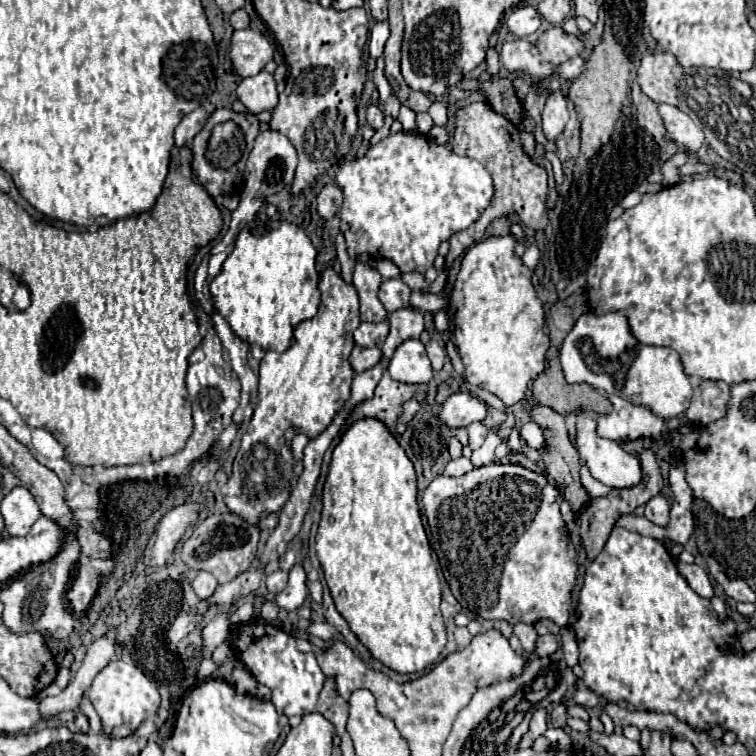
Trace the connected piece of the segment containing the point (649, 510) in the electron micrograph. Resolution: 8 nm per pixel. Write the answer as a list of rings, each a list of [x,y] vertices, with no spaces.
[[[658,494],[658,496],[652,496],[652,498],[648,500],[644,516],[646,516],[648,520],[652,520],[654,524],[668,526],[668,510],[670,510],[668,500],[666,500],[662,494]]]

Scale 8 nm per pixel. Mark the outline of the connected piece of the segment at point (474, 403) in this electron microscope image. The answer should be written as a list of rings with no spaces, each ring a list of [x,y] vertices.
[[[470,392],[452,394],[440,410],[440,420],[450,428],[462,428],[472,422],[482,422],[486,416],[486,404]]]

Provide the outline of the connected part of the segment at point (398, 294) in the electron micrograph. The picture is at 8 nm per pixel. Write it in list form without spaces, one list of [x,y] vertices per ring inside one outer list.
[[[398,278],[384,280],[380,286],[380,302],[386,306],[388,312],[408,308],[410,306],[410,288]]]

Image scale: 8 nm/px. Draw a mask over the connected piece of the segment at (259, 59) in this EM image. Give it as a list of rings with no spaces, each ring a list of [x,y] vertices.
[[[250,28],[234,30],[230,40],[230,60],[242,78],[258,74],[266,62],[272,60],[272,54],[272,44],[260,32]]]

